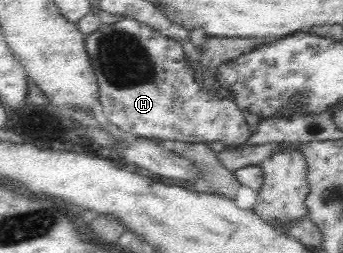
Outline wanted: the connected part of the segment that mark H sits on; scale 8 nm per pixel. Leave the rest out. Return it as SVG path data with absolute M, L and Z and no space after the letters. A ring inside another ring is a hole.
M123 19L119 20L112 24L102 24L93 34L90 34L88 37L84 37L86 42L86 51L89 55L93 70L95 71L95 76L98 80L99 85L99 100L100 104L103 106L103 112L105 116L109 119L110 124L115 124L127 132L127 136L134 137L144 137L147 139L155 139L159 141L163 140L174 140L177 142L184 143L209 143L209 142L223 142L225 145L244 145L246 140L252 135L253 130L241 111L239 111L238 106L235 105L235 102L231 101L230 98L224 97L219 99L217 97L212 97L205 89L204 85L199 85L193 79L193 71L191 67L187 65L187 57L183 52L183 47L181 43L169 38L163 33L159 33L155 29L152 29L150 26L147 26L145 23L140 23L135 19Z

